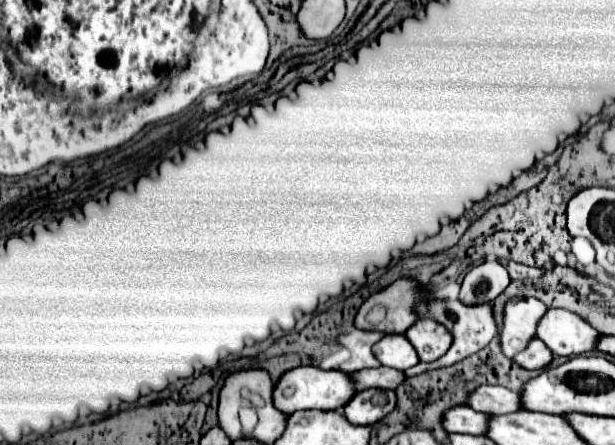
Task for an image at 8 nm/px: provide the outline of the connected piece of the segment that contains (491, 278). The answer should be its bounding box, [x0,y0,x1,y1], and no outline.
[460,259,510,305]

